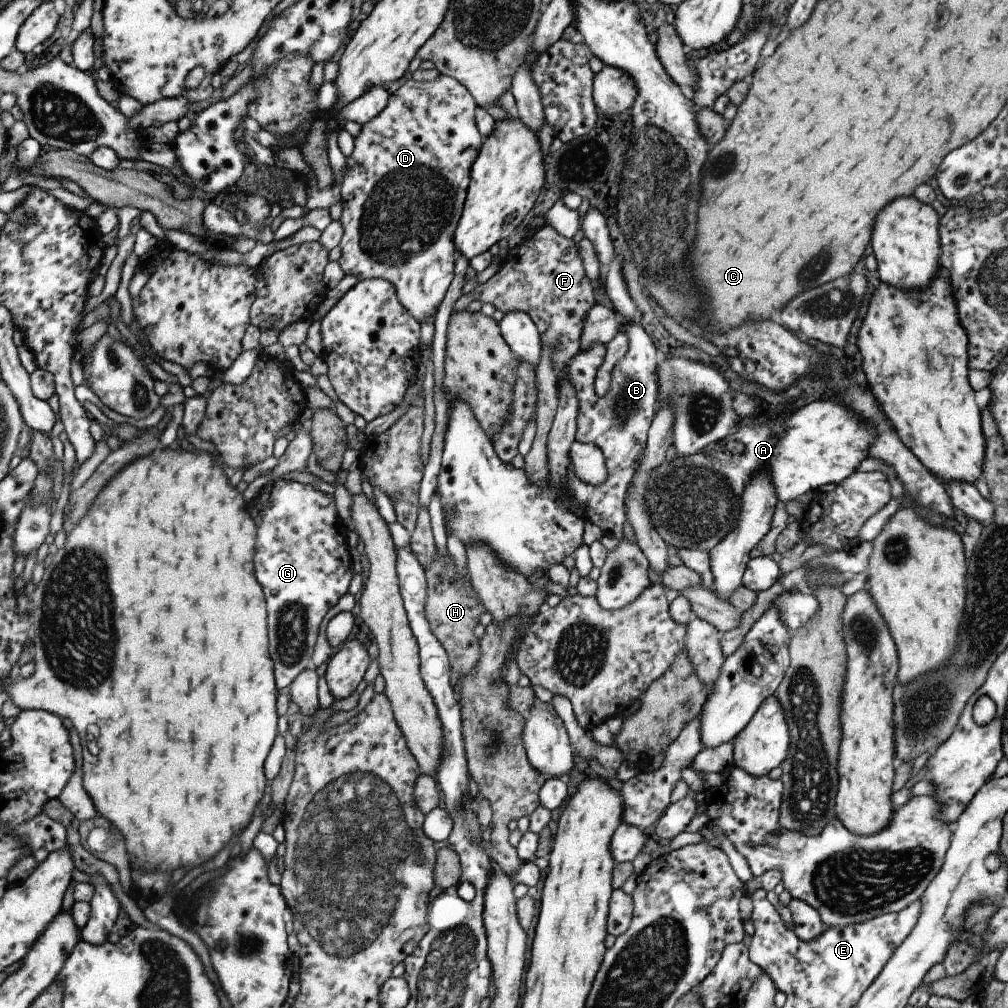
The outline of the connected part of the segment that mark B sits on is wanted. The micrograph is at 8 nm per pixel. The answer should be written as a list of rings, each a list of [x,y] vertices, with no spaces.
[[[637,321],[621,327],[629,342],[627,353],[619,359],[611,372],[611,382],[607,392],[598,398],[594,392],[594,367],[603,359],[603,344],[591,344],[587,350],[580,350],[565,366],[569,385],[575,390],[578,412],[574,438],[577,442],[590,443],[601,450],[604,458],[607,478],[599,486],[584,484],[567,468],[567,490],[583,508],[584,519],[601,529],[603,535],[619,540],[622,534],[624,497],[628,483],[636,470],[635,460],[646,446],[646,435],[652,419],[653,406],[657,402],[657,360],[659,354],[649,336],[645,334]]]

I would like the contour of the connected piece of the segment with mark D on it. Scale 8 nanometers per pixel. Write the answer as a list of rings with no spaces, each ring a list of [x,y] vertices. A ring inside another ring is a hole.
[[[439,75],[428,82],[415,82],[407,80],[403,86],[399,86],[393,94],[387,98],[386,106],[369,122],[365,122],[359,130],[359,134],[353,140],[353,151],[346,158],[344,175],[341,180],[341,224],[342,236],[339,242],[341,257],[338,264],[344,275],[352,275],[357,282],[361,280],[381,279],[389,282],[395,290],[397,301],[417,320],[424,321],[425,318],[435,317],[437,306],[441,304],[445,292],[454,276],[455,250],[453,248],[453,230],[459,221],[459,214],[463,207],[466,191],[469,185],[470,168],[477,158],[483,138],[480,136],[475,123],[476,104],[469,92],[449,76]]]

